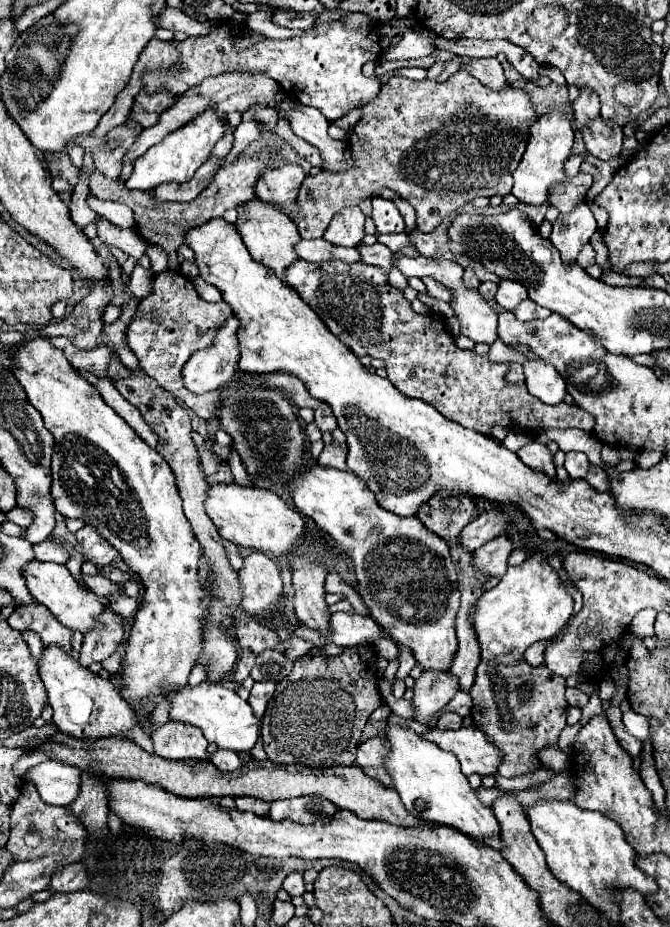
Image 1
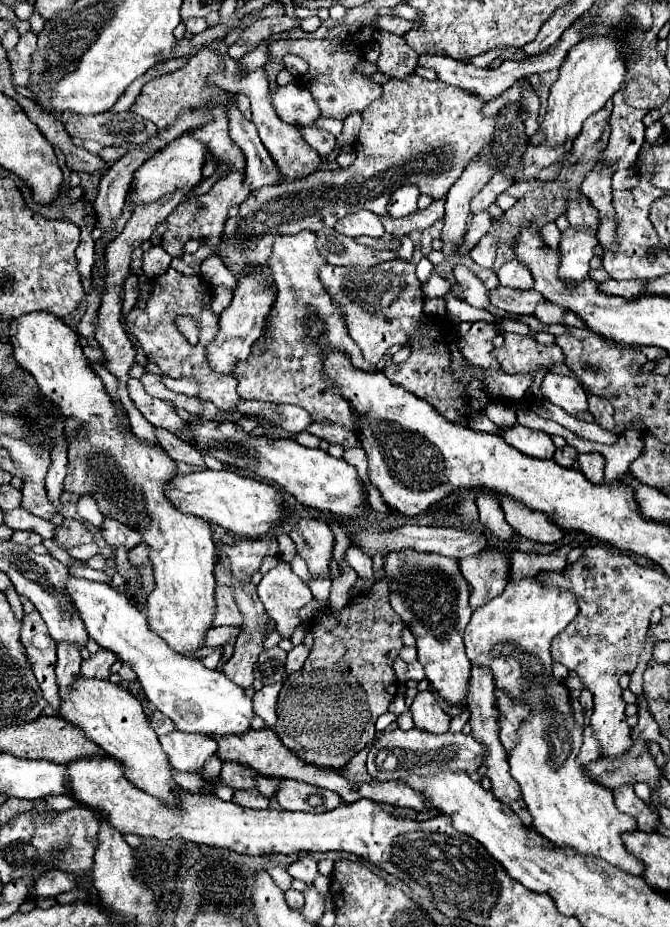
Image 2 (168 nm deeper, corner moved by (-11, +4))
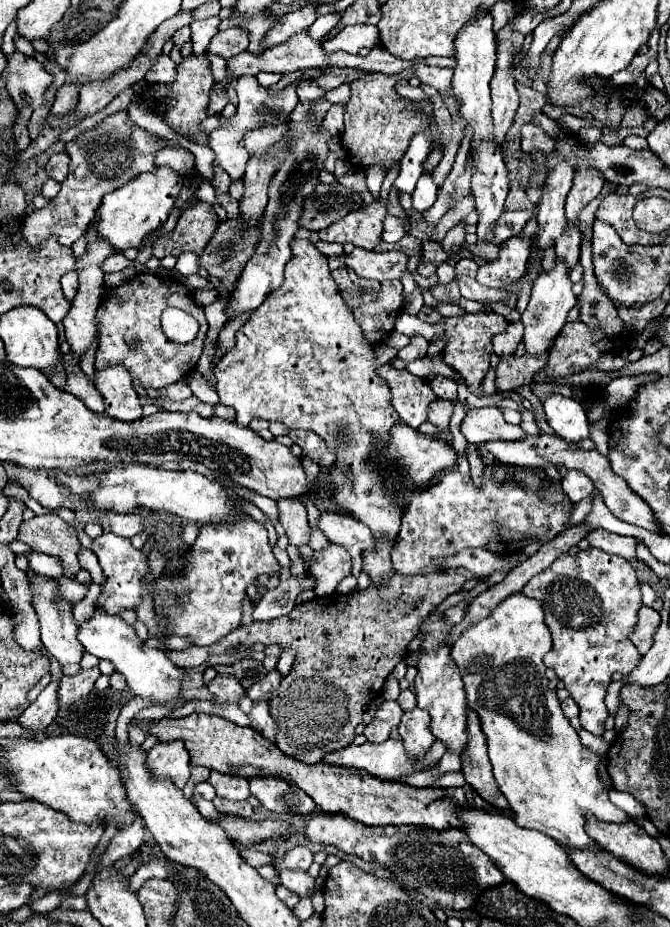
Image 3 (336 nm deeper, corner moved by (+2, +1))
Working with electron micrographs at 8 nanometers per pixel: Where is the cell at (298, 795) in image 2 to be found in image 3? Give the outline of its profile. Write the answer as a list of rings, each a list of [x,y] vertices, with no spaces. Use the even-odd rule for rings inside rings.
[[[276,777],[250,779],[250,793],[268,811],[282,815],[308,815],[316,809],[316,803],[304,791]]]

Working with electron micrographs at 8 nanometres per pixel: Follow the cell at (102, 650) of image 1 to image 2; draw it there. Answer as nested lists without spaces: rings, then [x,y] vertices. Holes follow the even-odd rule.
[[[99,650],[97,654],[93,654],[89,660],[85,660],[81,664],[81,676],[83,678],[99,678],[99,680],[107,680],[111,676],[111,664],[117,660],[117,656],[109,650]]]

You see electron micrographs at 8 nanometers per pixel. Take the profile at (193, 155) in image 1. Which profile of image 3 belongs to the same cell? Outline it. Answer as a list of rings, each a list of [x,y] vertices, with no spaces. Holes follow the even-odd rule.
[[[168,165],[154,167],[148,173],[136,175],[130,183],[114,189],[102,199],[102,205],[98,209],[100,221],[96,225],[98,233],[104,239],[108,239],[114,249],[124,251],[128,247],[138,247],[144,235],[156,231],[168,219],[180,189],[182,189],[182,175]]]

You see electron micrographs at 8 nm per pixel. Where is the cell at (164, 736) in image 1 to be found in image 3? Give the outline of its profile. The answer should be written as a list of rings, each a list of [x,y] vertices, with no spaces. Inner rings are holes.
[[[168,741],[168,743],[156,743],[148,751],[148,767],[158,777],[170,777],[178,789],[184,787],[184,783],[190,777],[190,759],[188,751],[184,749],[184,743],[180,741]]]

